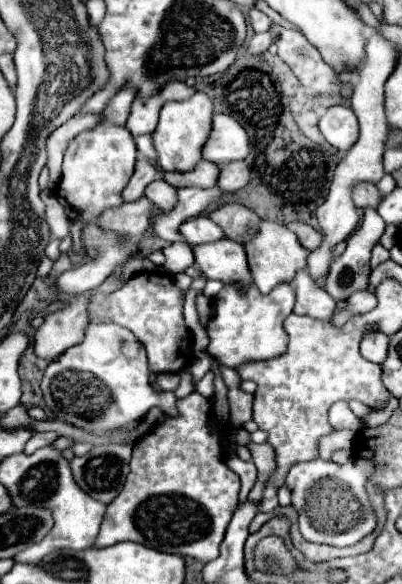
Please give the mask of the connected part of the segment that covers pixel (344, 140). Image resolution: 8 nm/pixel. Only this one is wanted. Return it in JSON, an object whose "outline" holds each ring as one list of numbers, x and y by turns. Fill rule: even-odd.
{"outline":[[345,105,329,107,319,121,323,137,339,151,349,151,359,137,359,123,355,113]]}

